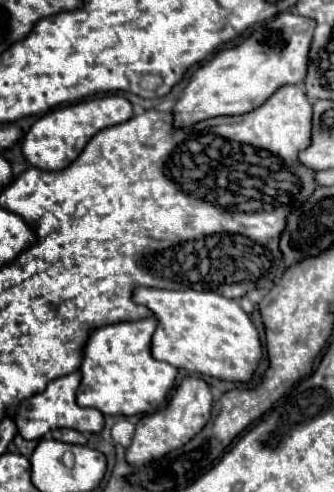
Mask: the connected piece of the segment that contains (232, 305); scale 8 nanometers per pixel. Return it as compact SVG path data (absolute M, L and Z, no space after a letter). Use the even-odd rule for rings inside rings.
M137 287L133 293L133 301L149 307L159 321L151 341L151 351L155 359L165 361L177 369L185 369L189 373L199 373L205 377L215 377L231 383L249 383L253 379L253 373L259 361L263 359L263 347L255 325L235 299L227 299L215 291L193 291L193 289L167 291L167 289Z

